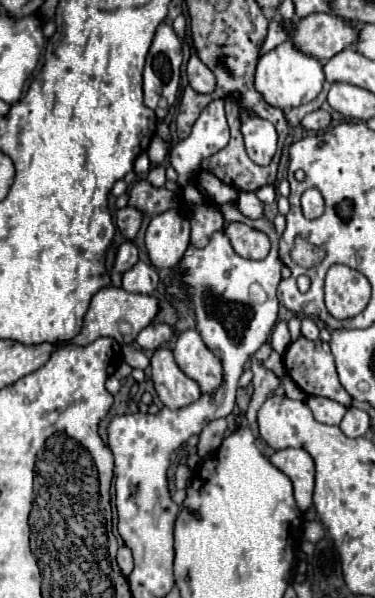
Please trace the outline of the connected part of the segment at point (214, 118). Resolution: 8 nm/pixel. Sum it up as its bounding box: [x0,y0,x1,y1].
[170,100,230,186]

